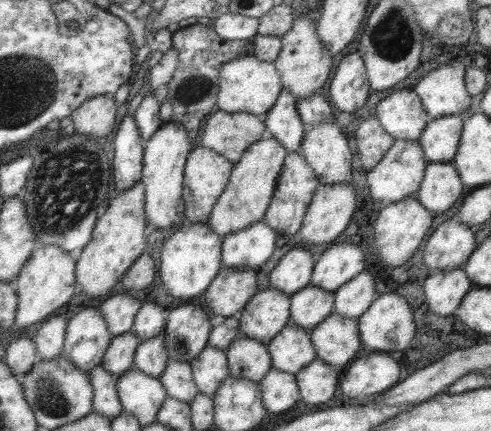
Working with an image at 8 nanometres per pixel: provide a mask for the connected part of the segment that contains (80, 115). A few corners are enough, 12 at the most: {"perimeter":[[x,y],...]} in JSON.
{"perimeter":[[111,93],[93,95],[70,114],[75,132],[109,134],[118,105]]}

